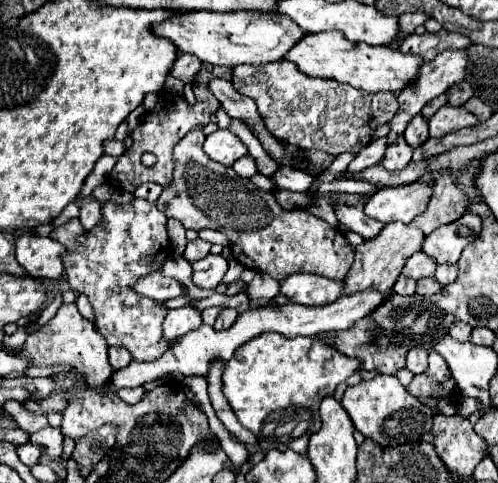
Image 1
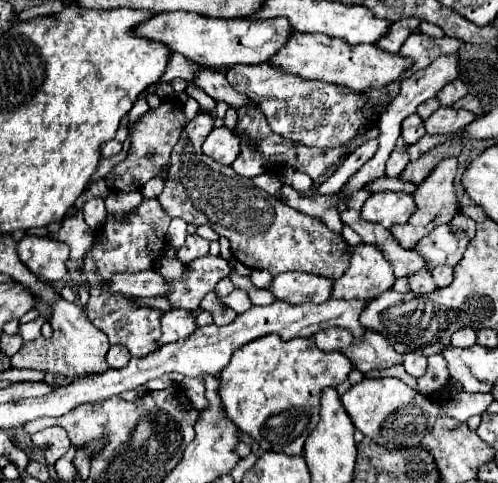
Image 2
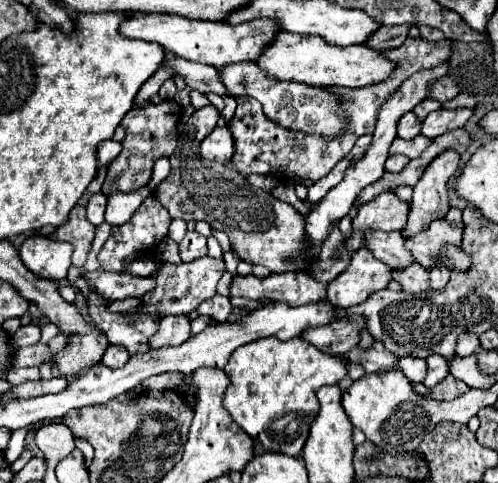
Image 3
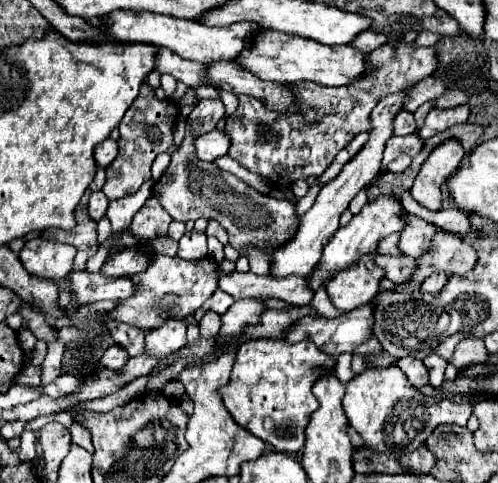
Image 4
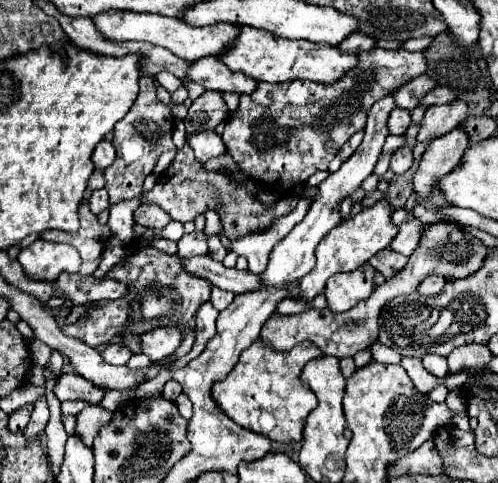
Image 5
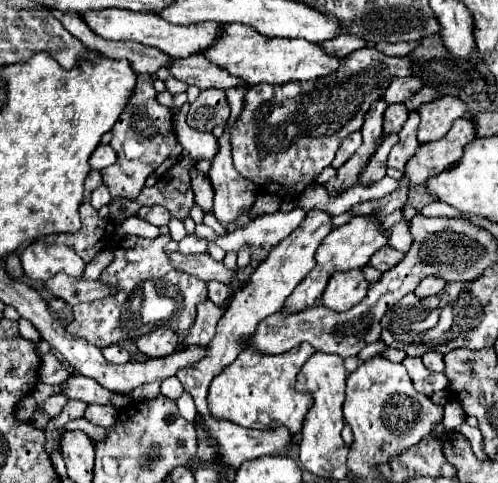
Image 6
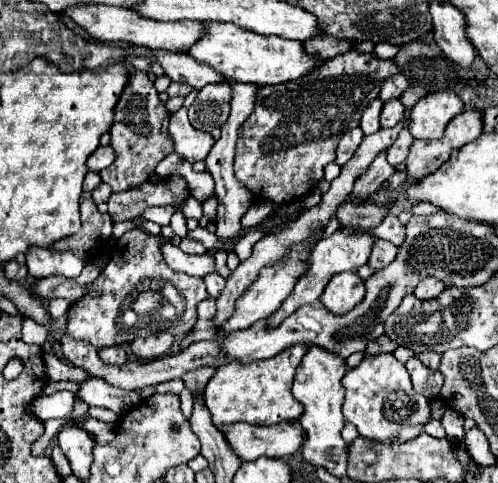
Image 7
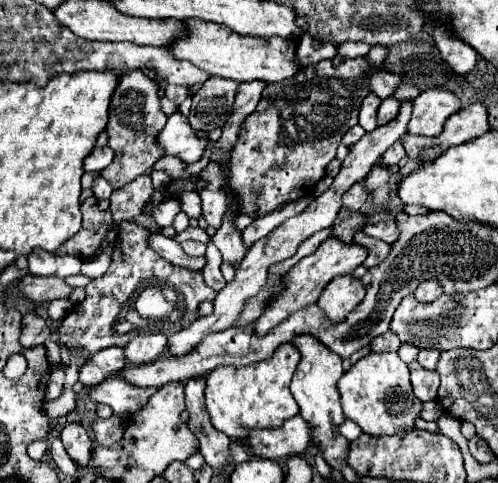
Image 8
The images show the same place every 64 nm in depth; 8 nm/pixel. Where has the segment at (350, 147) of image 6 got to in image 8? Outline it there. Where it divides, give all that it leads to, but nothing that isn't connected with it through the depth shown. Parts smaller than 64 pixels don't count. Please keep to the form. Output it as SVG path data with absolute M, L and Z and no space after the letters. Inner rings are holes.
M354 126L354 128L350 128L344 136L342 136L342 142L340 142L340 146L338 146L338 160L344 160L346 156L348 156L348 152L350 152L350 148L364 136L366 132L364 132L364 128L362 126Z

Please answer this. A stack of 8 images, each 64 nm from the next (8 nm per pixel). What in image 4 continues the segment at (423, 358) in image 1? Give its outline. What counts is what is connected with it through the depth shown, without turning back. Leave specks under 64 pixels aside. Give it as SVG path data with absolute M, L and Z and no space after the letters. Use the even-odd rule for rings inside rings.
M406 356L406 358L400 358L396 364L408 376L412 386L416 386L418 390L428 384L428 372L422 360L416 360L414 356Z

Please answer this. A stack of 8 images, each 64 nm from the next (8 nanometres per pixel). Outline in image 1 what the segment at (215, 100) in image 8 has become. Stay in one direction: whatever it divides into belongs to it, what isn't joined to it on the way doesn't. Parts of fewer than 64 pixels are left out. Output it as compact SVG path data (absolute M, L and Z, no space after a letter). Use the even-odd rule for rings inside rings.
M202 128L188 132L174 148L174 180L155 204L158 210L182 222L186 230L212 228L230 238L234 258L258 272L270 274L274 280L284 280L296 272L310 272L332 280L344 280L352 262L354 248L328 222L316 218L306 210L282 212L272 192L260 190L248 178L236 176L232 168L208 160L202 150Z

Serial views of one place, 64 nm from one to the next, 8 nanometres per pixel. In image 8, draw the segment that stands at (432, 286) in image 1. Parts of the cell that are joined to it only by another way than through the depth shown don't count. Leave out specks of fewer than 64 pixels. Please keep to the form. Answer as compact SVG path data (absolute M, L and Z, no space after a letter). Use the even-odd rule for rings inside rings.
M358 232L358 234L354 236L354 242L358 242L358 244L362 244L362 246L368 248L368 258L366 258L366 262L364 262L366 268L372 268L372 266L382 264L382 262L388 258L390 250L392 250L392 246L390 246L388 242L382 242L382 240L378 240L378 238L370 238L370 236L366 236L364 232Z

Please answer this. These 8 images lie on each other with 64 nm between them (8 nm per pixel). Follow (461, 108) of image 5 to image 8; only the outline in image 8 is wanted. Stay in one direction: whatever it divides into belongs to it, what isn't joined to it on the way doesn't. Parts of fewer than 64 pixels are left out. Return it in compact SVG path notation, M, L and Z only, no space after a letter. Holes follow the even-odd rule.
M442 88L425 90L412 102L412 118L408 122L408 132L418 136L438 136L444 122L460 110L460 100L456 94Z

